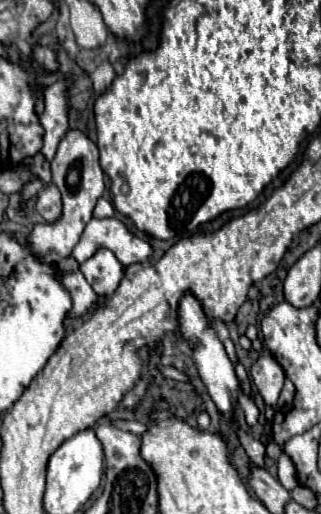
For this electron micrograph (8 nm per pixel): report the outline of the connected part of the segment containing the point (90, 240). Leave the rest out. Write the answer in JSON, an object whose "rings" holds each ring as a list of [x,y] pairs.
{"rings":[[[94,219],[94,225],[86,227],[82,233],[82,241],[74,247],[72,257],[78,263],[90,259],[96,249],[110,249],[116,259],[128,267],[132,263],[146,263],[152,255],[152,247],[146,239],[136,237],[120,219]]]}

